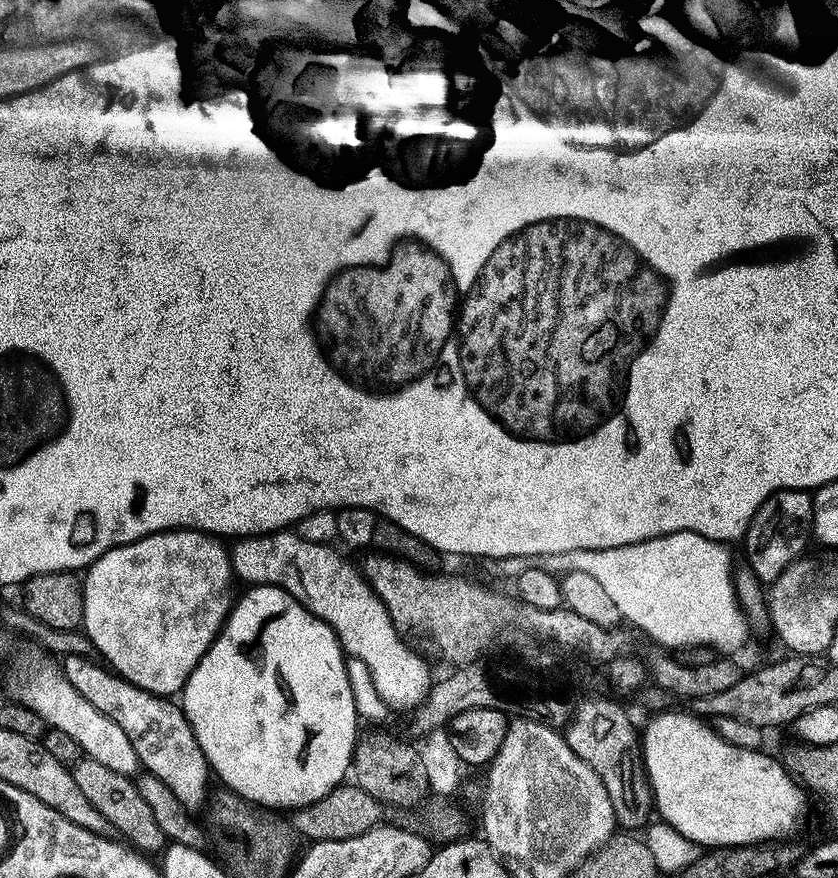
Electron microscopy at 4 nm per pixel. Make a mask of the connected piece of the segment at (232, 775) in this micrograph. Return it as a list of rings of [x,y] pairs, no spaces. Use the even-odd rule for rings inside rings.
[[[258,584],[247,589],[248,593],[244,597],[237,599],[233,603],[227,620],[224,621],[217,637],[212,641],[212,644],[208,647],[208,652],[203,656],[198,663],[196,663],[196,669],[190,674],[190,678],[182,689],[182,707],[185,715],[188,717],[190,726],[194,730],[194,734],[198,738],[198,742],[202,746],[202,750],[206,754],[208,759],[208,767],[216,776],[220,779],[219,783],[223,787],[228,788],[232,792],[236,792],[242,798],[247,800],[253,800],[256,804],[263,804],[264,807],[273,810],[295,810],[306,806],[307,804],[313,804],[318,802],[326,794],[330,794],[330,790],[334,790],[339,784],[345,783],[346,777],[349,775],[352,767],[352,752],[356,749],[356,742],[358,739],[358,731],[356,732],[356,722],[358,723],[358,715],[356,708],[356,695],[357,693],[350,686],[350,678],[347,677],[347,666],[346,666],[346,653],[340,646],[340,640],[336,637],[336,631],[332,629],[326,622],[322,622],[313,612],[307,612],[307,610],[299,604],[289,592],[285,592],[283,588],[275,588],[272,584]]]

